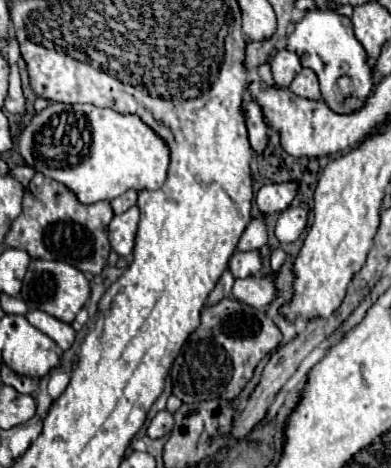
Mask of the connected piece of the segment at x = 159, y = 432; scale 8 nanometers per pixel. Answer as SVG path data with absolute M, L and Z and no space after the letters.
M160 411L148 425L148 437L152 439L158 439L158 437L164 437L172 431L174 427L174 417L170 411Z

